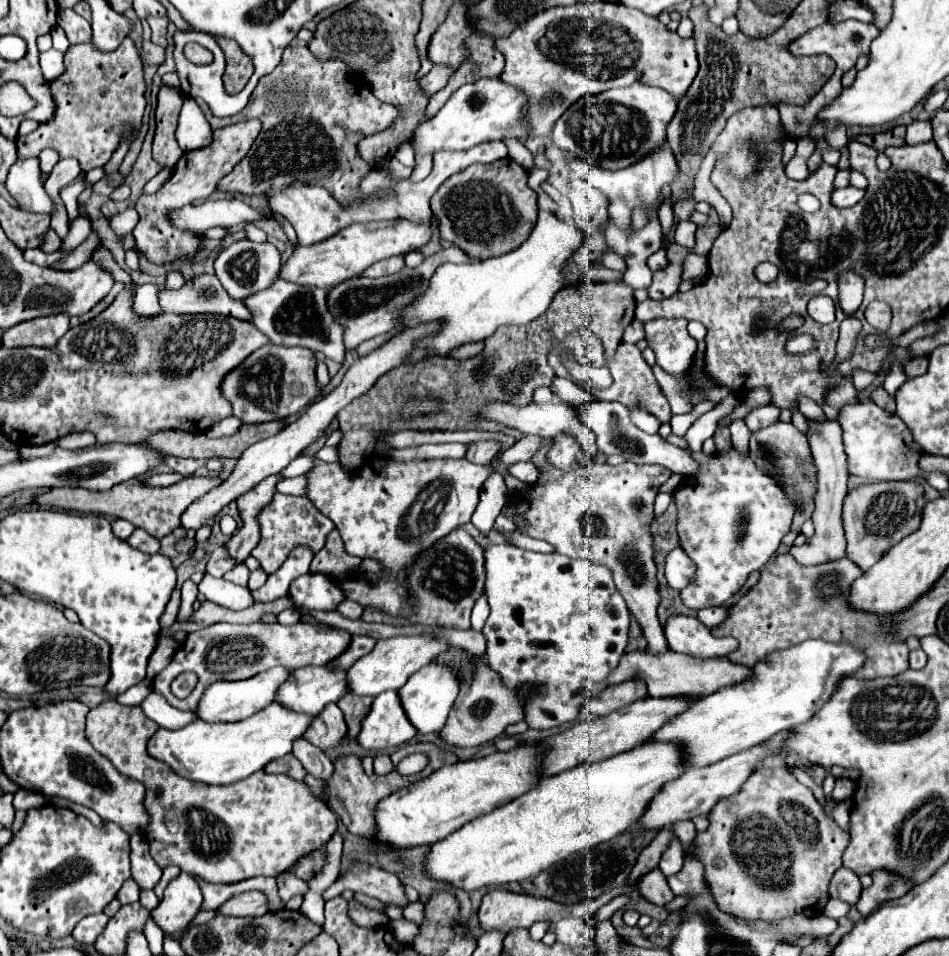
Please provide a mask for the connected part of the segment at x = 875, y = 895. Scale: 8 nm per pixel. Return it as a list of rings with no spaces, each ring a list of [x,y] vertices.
[[[877,869],[871,873],[873,877],[873,885],[863,889],[859,903],[855,905],[863,917],[871,915],[881,903],[891,901],[891,899],[899,899],[901,895],[905,895],[913,885],[909,879],[899,877],[897,873],[891,873],[887,869]]]

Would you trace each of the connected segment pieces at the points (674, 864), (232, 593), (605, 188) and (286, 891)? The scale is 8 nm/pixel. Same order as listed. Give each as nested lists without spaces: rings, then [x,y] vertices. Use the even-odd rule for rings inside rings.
[[[675,837],[669,843],[667,851],[661,855],[659,869],[663,871],[665,877],[669,877],[669,875],[675,875],[681,867],[683,867],[683,847],[681,847],[681,841]]]
[[[211,575],[203,577],[203,581],[199,583],[199,591],[203,591],[205,599],[219,603],[219,605],[233,609],[233,611],[247,609],[253,605],[253,597],[247,587],[229,583],[225,579],[215,579]]]
[[[669,147],[659,149],[659,153],[653,153],[651,157],[639,161],[639,165],[631,165],[621,171],[605,171],[605,169],[595,169],[589,165],[583,165],[583,161],[571,161],[567,157],[569,167],[575,175],[583,177],[587,183],[591,183],[595,189],[599,189],[607,201],[609,201],[609,219],[607,219],[607,229],[605,229],[605,239],[607,247],[615,249],[615,253],[623,253],[627,261],[627,271],[623,275],[623,283],[629,285],[631,289],[647,289],[651,285],[651,271],[647,267],[647,257],[655,253],[661,247],[661,223],[659,217],[655,215],[655,207],[661,199],[661,191],[665,185],[671,185],[677,179],[677,161],[671,155]],[[633,209],[649,209],[649,221],[645,223],[643,229],[631,229],[631,213]]]
[[[279,873],[277,877],[277,889],[279,889],[279,897],[283,901],[289,901],[293,895],[305,895],[307,893],[307,883],[303,883],[295,873]]]

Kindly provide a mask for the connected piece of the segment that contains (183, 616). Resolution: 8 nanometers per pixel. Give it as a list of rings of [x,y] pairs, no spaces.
[[[185,581],[181,587],[181,609],[179,621],[187,621],[193,615],[193,601],[197,599],[197,585],[193,581]]]

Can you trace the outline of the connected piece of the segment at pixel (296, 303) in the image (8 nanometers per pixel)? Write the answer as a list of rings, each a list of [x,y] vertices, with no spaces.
[[[279,279],[271,289],[257,293],[257,297],[247,297],[243,301],[255,319],[255,327],[263,331],[271,343],[283,347],[305,347],[313,353],[323,353],[325,357],[343,363],[345,345],[343,345],[343,327],[335,319],[335,315],[327,309],[327,293],[329,289],[297,285],[285,279]]]

